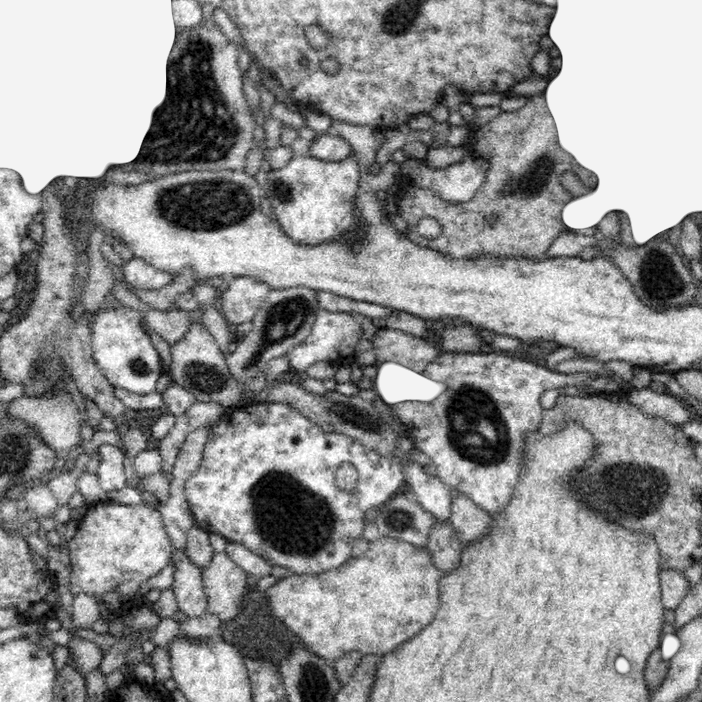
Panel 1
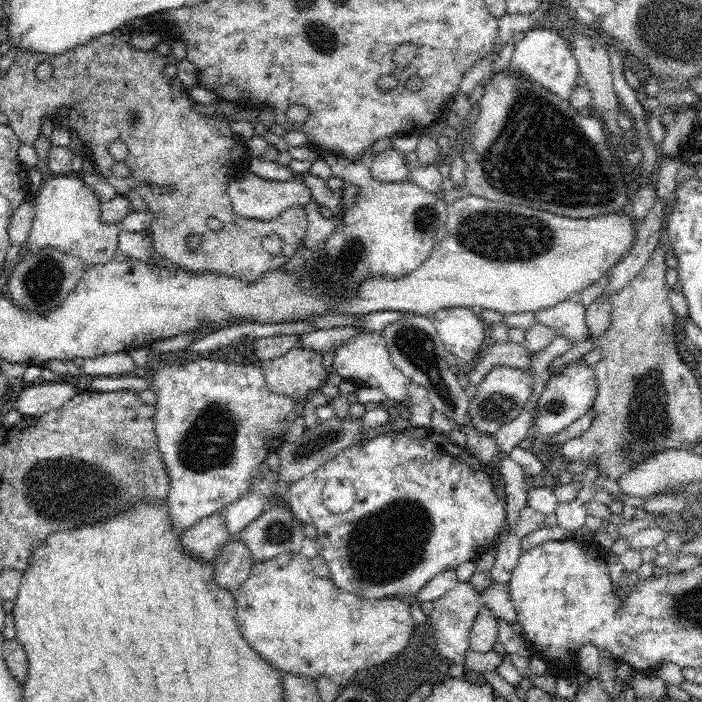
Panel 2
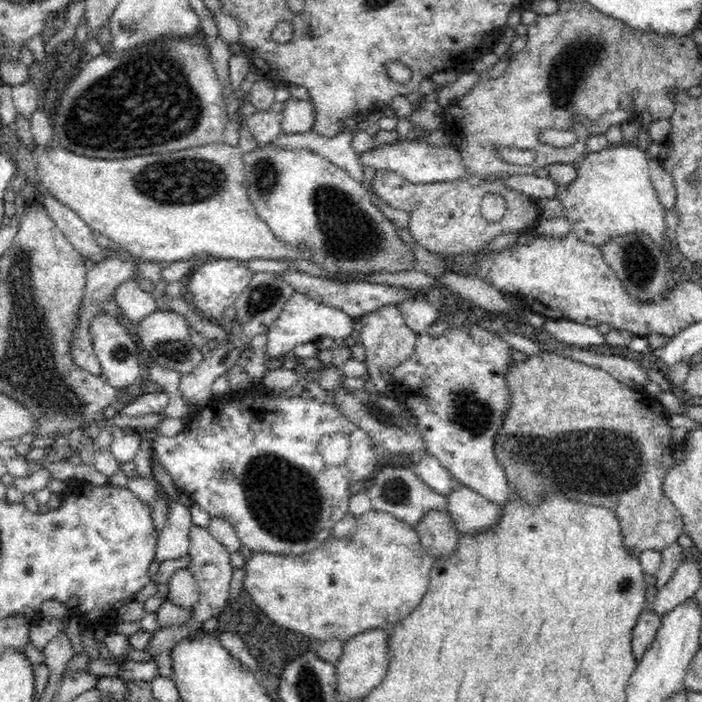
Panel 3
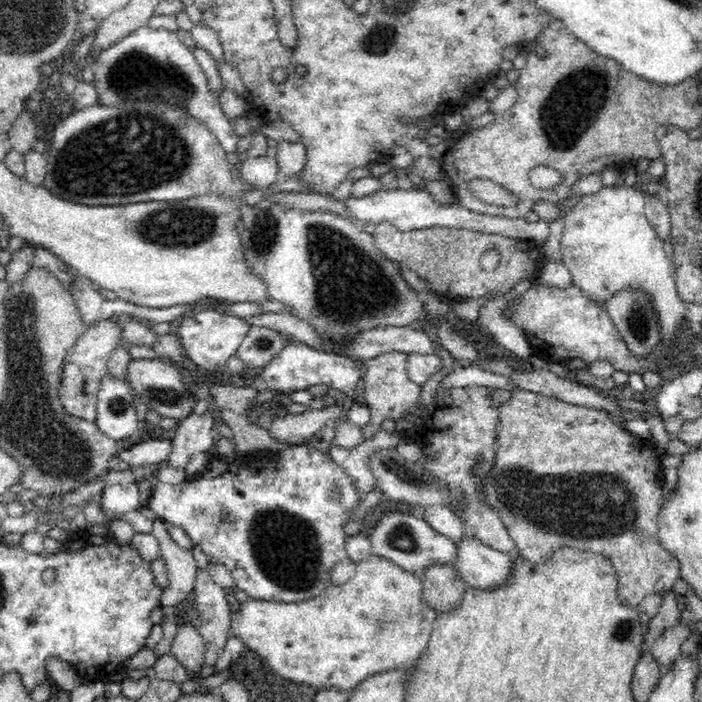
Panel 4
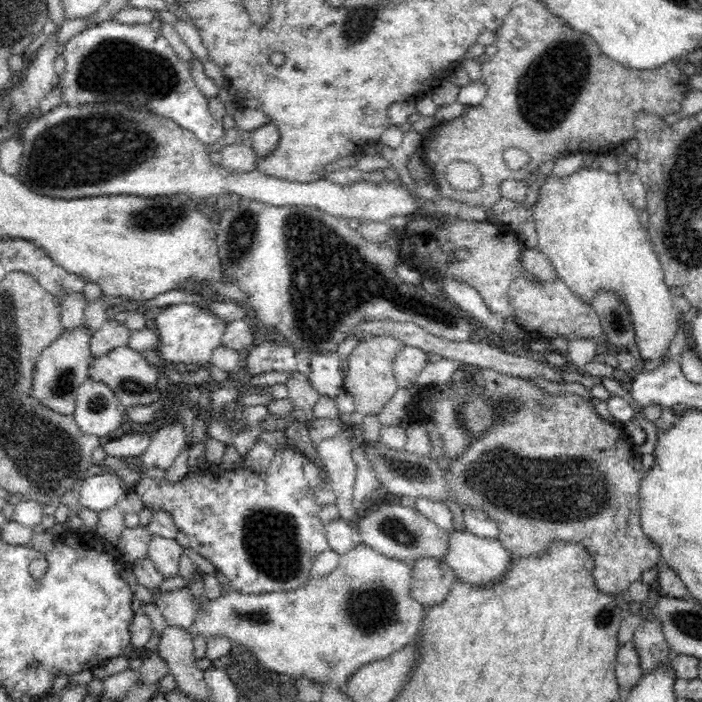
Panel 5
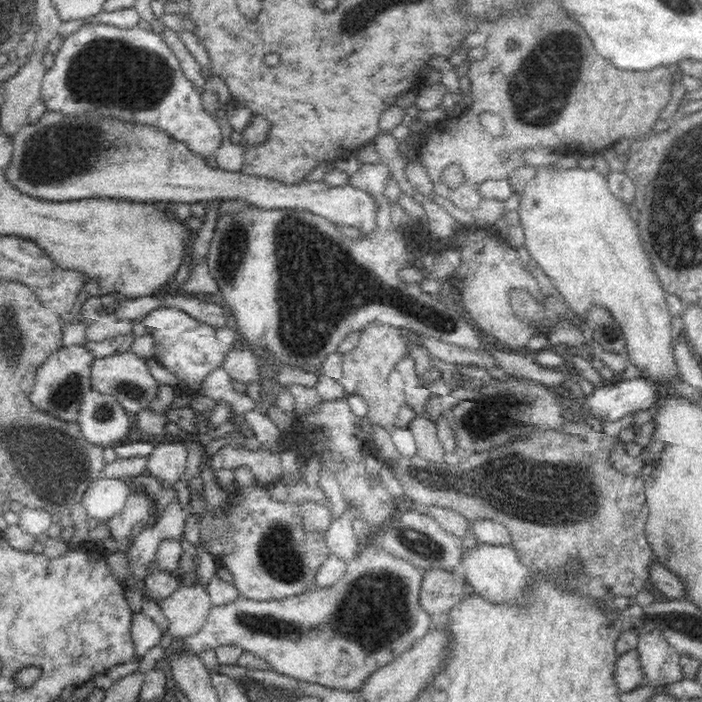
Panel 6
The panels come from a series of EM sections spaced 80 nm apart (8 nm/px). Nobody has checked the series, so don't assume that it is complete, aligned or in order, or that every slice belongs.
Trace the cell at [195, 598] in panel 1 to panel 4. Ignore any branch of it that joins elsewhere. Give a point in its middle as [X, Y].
[188, 647]

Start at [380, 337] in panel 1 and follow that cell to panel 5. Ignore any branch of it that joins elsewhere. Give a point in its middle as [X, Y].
[371, 381]

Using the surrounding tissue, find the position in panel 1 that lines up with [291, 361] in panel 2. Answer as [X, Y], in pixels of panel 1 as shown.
[404, 350]

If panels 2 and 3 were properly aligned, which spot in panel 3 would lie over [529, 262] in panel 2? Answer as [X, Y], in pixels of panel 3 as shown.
[157, 203]

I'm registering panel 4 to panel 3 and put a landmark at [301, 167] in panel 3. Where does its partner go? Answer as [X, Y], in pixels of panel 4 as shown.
[299, 209]

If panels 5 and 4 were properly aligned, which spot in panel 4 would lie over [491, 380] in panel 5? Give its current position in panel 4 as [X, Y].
[509, 397]

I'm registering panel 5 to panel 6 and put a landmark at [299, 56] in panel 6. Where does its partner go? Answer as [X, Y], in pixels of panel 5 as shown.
[307, 58]

